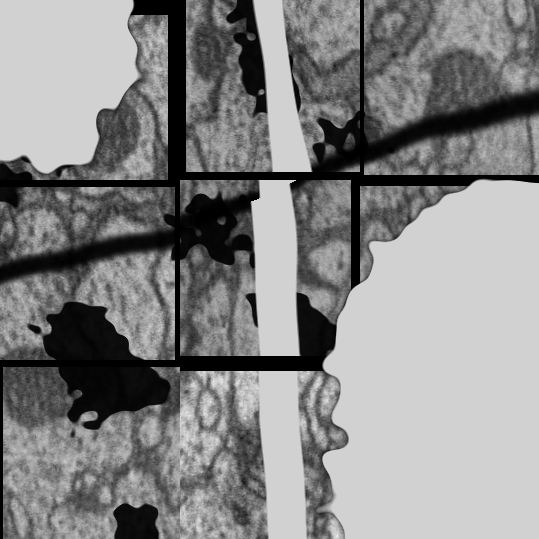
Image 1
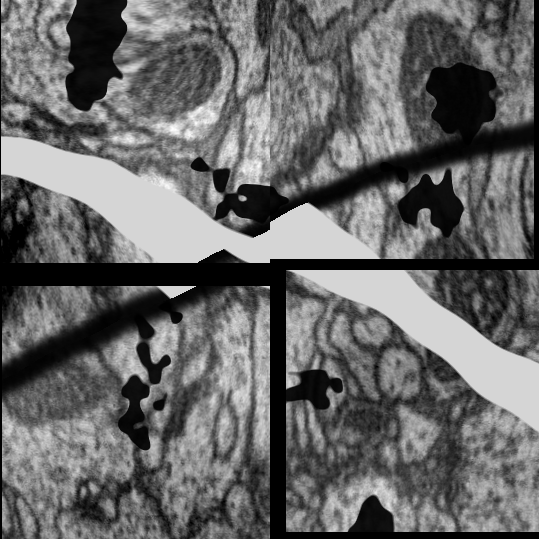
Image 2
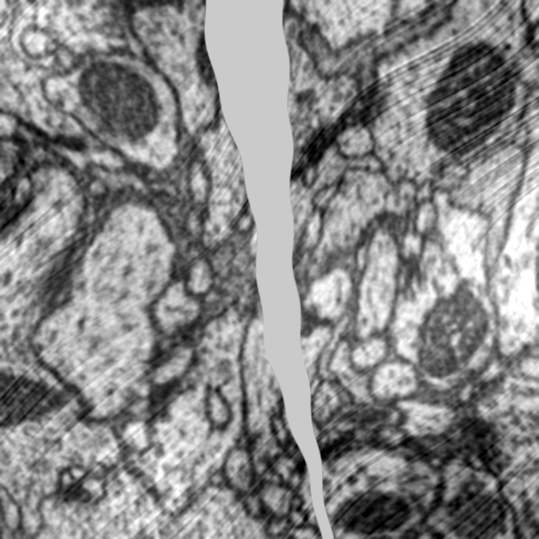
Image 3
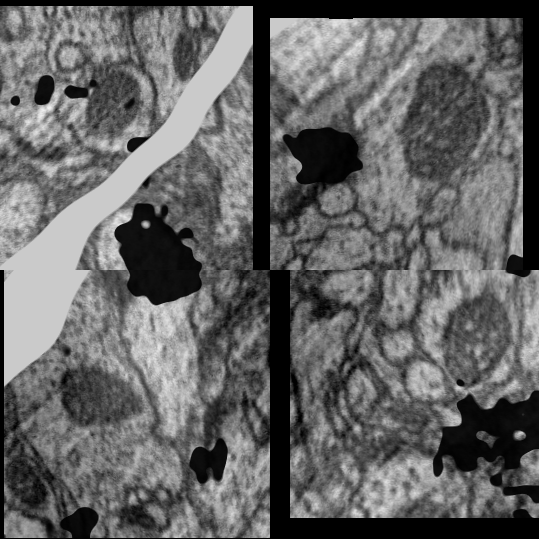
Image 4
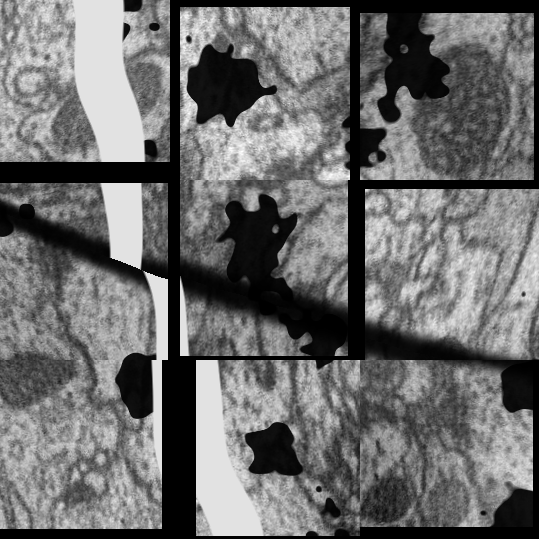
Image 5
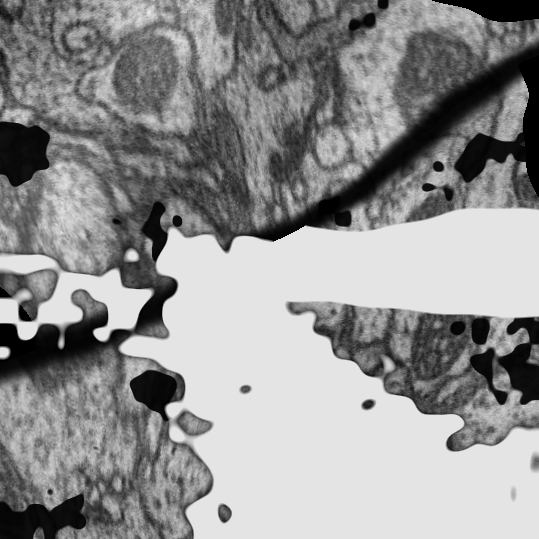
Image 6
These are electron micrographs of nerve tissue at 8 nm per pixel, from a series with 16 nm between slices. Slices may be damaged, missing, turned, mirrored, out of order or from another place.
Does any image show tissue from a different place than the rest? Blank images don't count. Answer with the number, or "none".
none

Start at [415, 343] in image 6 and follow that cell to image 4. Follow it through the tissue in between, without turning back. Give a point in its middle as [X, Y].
[468, 336]

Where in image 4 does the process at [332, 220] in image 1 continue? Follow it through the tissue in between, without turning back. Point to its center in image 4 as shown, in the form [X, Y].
[342, 251]

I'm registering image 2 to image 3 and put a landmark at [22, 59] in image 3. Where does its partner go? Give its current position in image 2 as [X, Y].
[48, 50]

